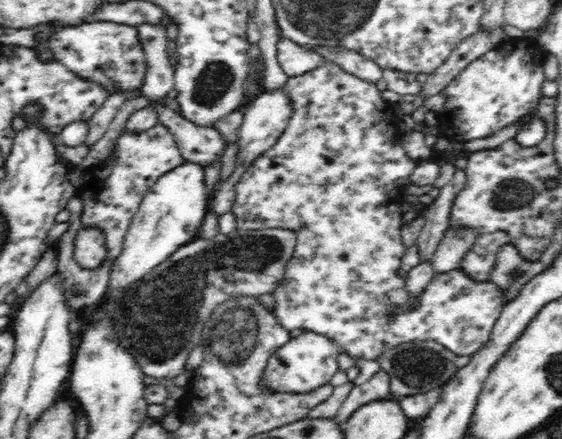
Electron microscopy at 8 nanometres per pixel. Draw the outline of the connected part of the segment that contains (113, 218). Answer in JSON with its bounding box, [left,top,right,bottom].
[75,123,184,261]

